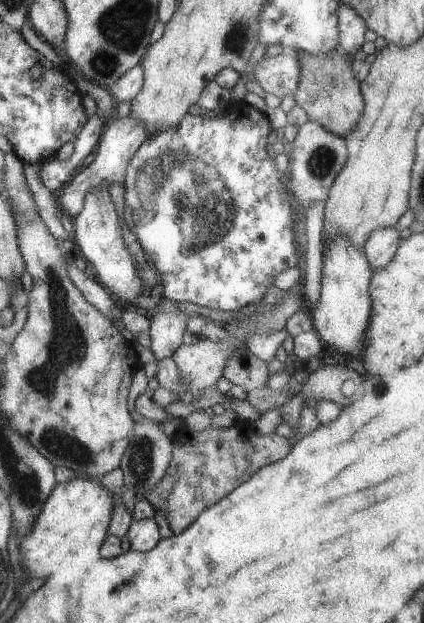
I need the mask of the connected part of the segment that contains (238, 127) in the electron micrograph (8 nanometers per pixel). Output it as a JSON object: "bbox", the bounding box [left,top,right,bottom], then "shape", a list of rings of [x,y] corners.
{"bbox":[124,101,299,310],"shape":[[[244,101],[227,108],[221,118],[201,118],[199,115],[185,114],[183,120],[172,130],[161,132],[153,138],[147,138],[129,160],[125,172],[125,210],[124,219],[131,232],[137,236],[141,248],[145,250],[158,273],[163,285],[163,295],[175,302],[193,302],[197,306],[207,306],[217,310],[239,310],[243,306],[265,301],[264,297],[271,296],[275,278],[289,268],[298,264],[299,239],[296,234],[295,207],[287,188],[279,180],[279,172],[275,166],[273,156],[267,152],[267,136],[271,134],[271,124],[266,113],[246,104]]]}

